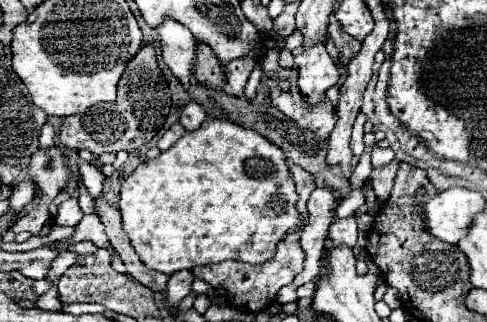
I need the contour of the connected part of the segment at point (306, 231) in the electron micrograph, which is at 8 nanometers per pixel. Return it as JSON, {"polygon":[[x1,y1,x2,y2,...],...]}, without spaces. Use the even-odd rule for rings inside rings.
{"polygon":[[316,189,312,191,308,199,308,223,300,229,300,243,306,253,304,269,296,275,290,285,280,289,275,302,286,304,298,299,296,290,307,282,314,281,320,273,320,259,324,251,324,243,328,239,328,229,332,225,332,219,336,217,336,207,340,199,334,197,332,189]]}

